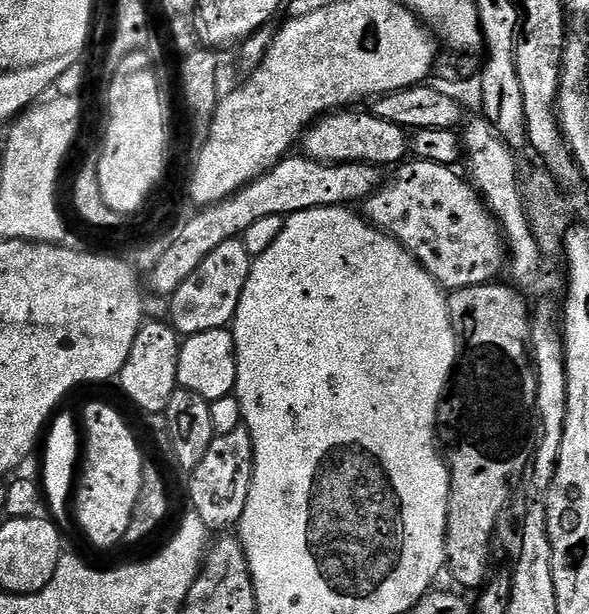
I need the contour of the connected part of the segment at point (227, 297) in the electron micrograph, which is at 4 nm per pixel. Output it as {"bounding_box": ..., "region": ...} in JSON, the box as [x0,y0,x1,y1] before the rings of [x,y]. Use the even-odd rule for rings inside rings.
{"bounding_box":[170,239,252,338],"region":[[[236,239],[221,243],[213,255],[209,255],[177,287],[177,291],[170,298],[171,317],[170,324],[184,338],[197,335],[201,331],[213,331],[214,329],[228,328],[235,320],[237,303],[241,299],[241,291],[245,291],[245,283],[251,274],[252,263],[251,252],[244,247],[242,240]]]}

